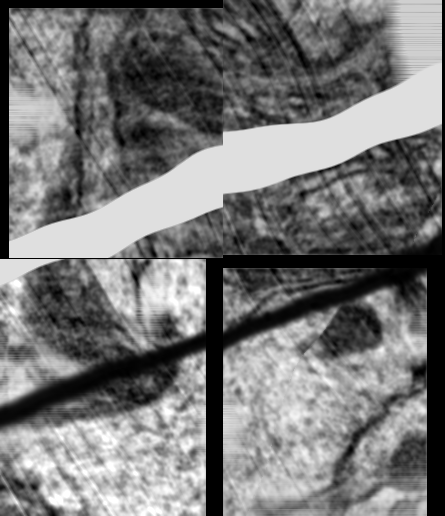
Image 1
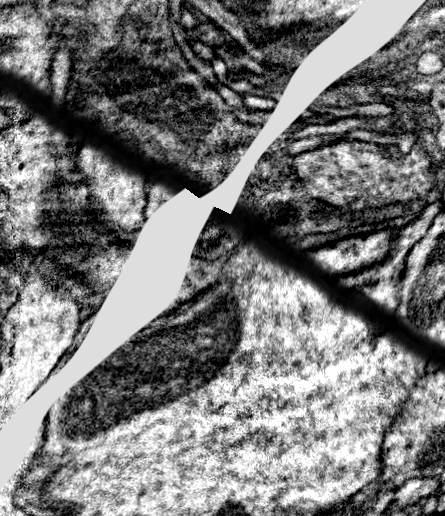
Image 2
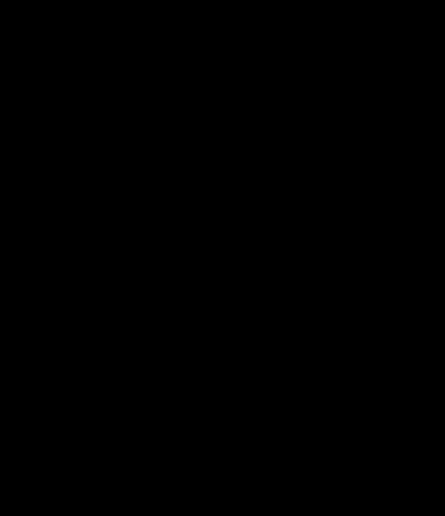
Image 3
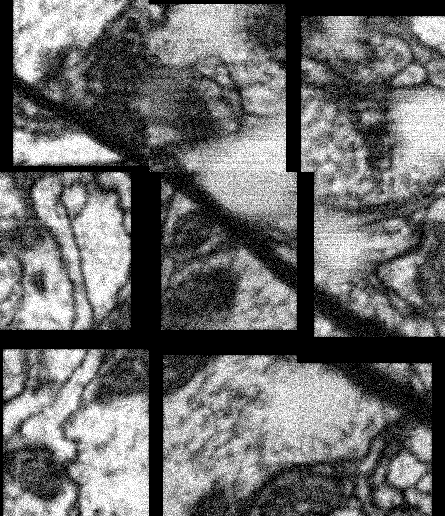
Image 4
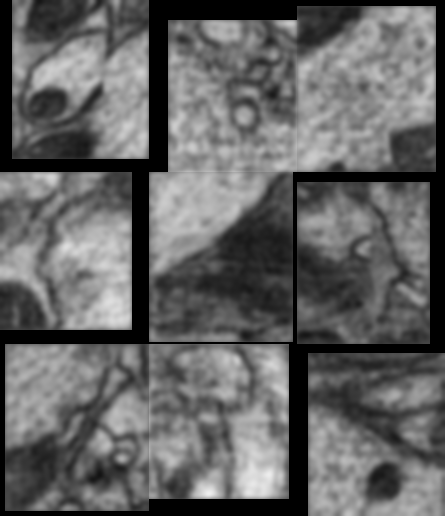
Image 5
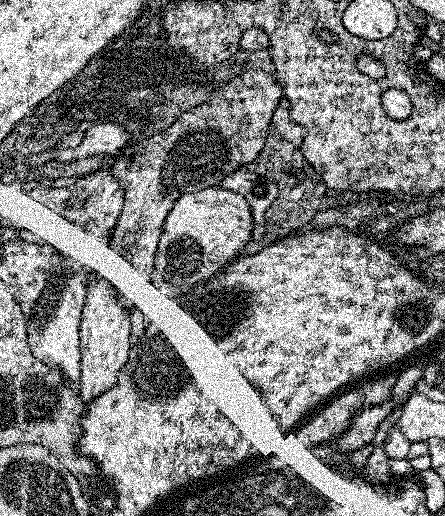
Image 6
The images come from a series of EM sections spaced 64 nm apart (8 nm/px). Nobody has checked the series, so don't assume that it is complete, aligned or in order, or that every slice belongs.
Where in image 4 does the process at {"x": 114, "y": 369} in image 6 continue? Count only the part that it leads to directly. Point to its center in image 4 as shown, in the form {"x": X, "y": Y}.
{"x": 106, "y": 254}

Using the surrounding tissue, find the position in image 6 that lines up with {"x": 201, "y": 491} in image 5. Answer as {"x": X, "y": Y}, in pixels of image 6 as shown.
{"x": 58, "y": 323}

